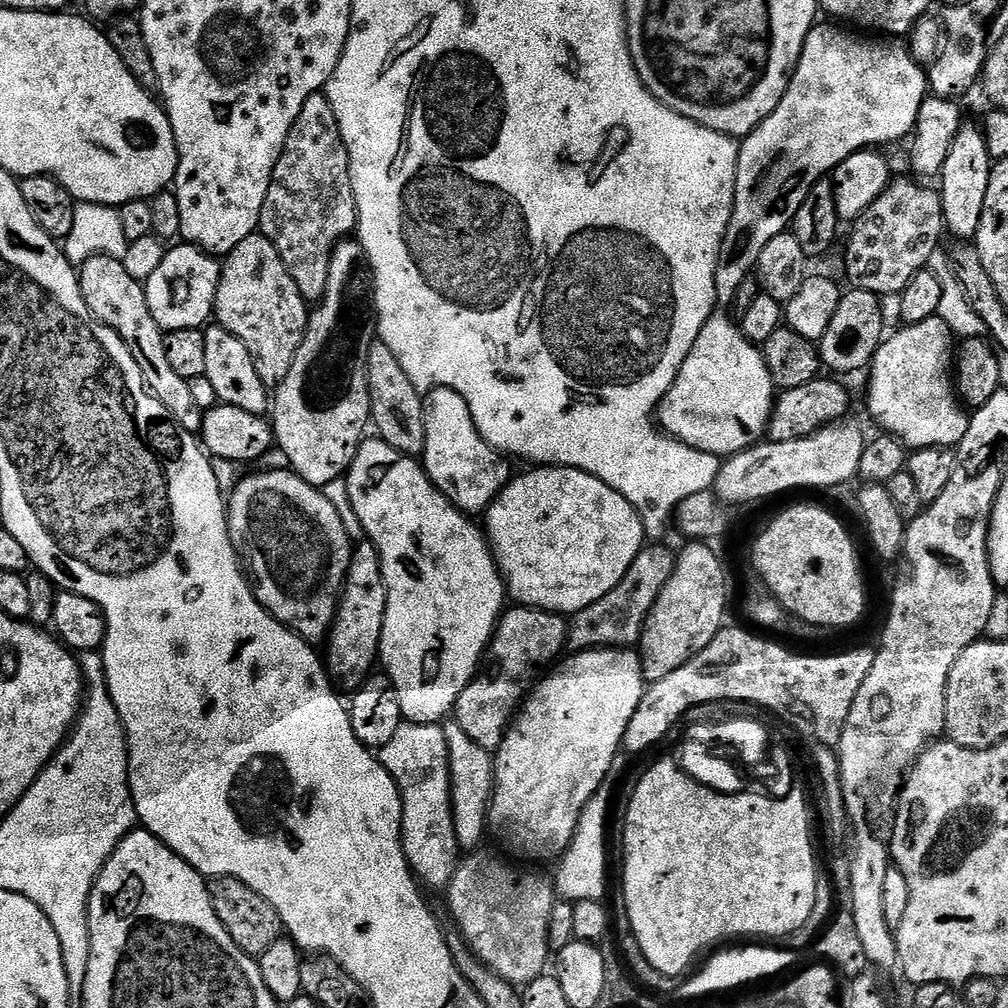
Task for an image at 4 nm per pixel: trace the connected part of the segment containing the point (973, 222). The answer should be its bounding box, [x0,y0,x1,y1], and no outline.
[938,127,994,242]

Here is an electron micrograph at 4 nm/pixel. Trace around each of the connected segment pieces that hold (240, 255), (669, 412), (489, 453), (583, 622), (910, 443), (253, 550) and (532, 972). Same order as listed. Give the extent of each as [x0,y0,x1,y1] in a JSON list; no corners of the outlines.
[[214,236,309,390],[654,311,778,458],[422,388,514,514],[567,542,677,653],[868,315,970,450],[226,470,352,642],[446,855,558,986]]

